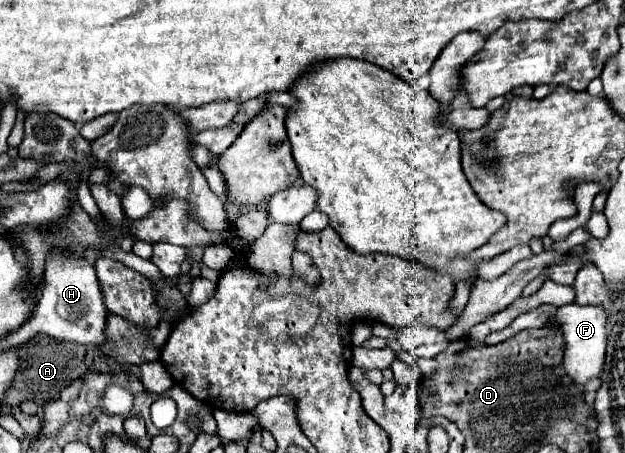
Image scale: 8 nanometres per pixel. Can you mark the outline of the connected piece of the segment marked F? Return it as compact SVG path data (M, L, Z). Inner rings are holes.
M569 303L557 309L555 321L559 323L559 329L563 331L565 339L565 349L563 349L563 371L565 375L573 381L577 387L587 387L589 381L597 379L601 369L603 369L603 359L605 359L605 345L607 345L607 335L609 335L609 313L601 305L577 305Z

